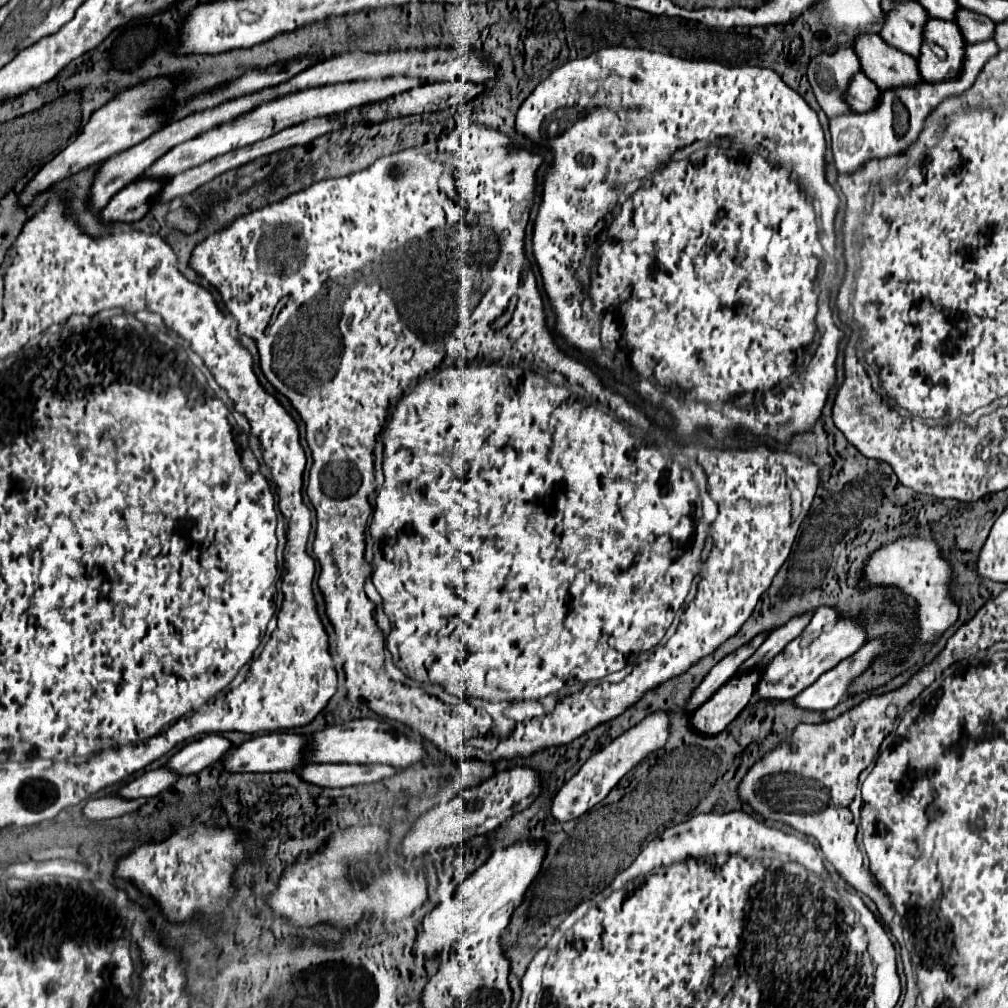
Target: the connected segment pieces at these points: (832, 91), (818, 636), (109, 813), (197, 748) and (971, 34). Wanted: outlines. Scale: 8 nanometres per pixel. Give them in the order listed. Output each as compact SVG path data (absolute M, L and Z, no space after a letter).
M840 48L834 54L822 52L810 58L808 82L828 118L836 114L850 114L850 108L846 108L844 102L844 92L848 88L848 80L858 70L860 62L856 60L852 48Z
M820 608L820 612L812 616L810 624L802 630L802 634L794 638L788 644L788 648L784 648L784 652L780 652L780 656L776 656L764 668L762 678L754 690L758 700L784 702L794 698L796 694L806 690L810 684L814 684L824 672L832 670L838 662L852 656L864 644L864 640L866 640L866 632L854 620L840 622L836 618L836 612L832 612L830 608Z
M112 796L94 798L84 804L82 814L84 814L84 818L94 820L94 822L110 820L110 818L120 818L124 814L138 810L144 802L146 800L120 800L120 798L112 798Z
M208 734L200 740L194 740L186 744L182 750L178 750L166 764L164 768L176 772L178 776L188 776L204 770L206 766L214 764L220 760L220 756L230 748L232 744L222 738L220 734Z
M958 8L954 20L956 20L956 24L958 24L964 40L970 42L970 44L976 44L976 40L990 40L992 38L992 30L996 26L986 16L970 12L966 8Z

